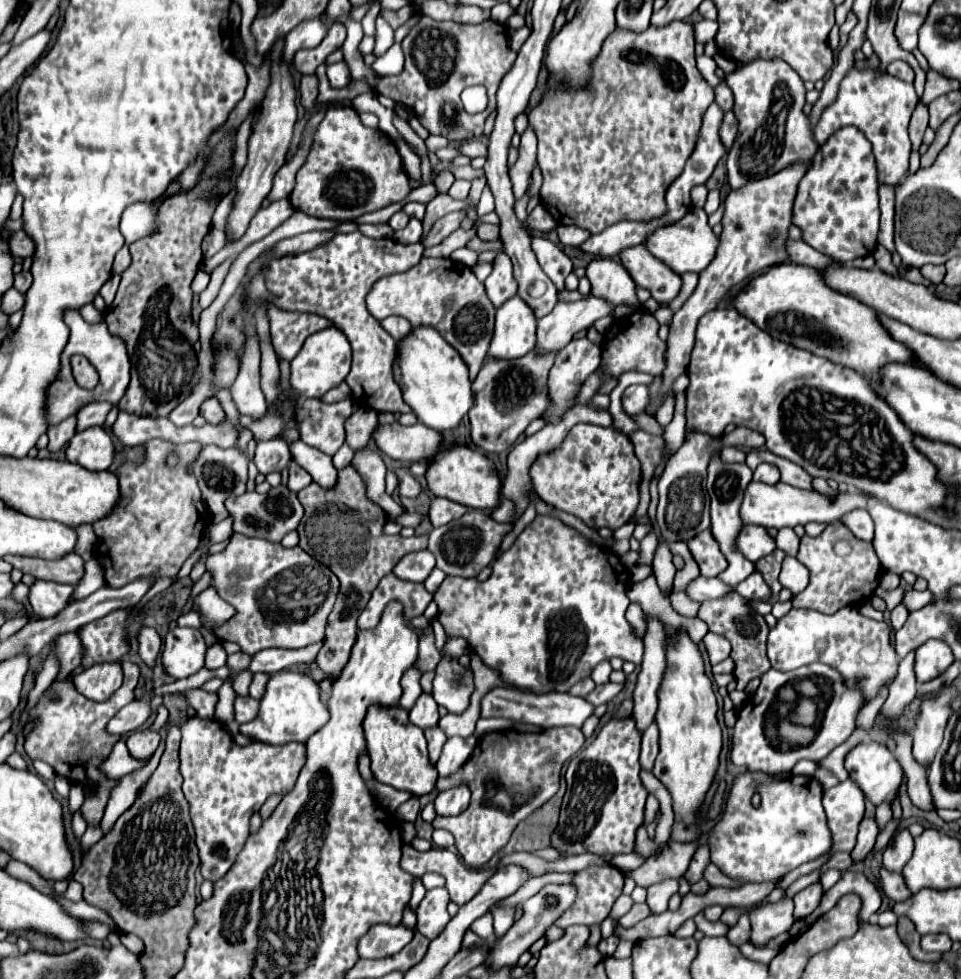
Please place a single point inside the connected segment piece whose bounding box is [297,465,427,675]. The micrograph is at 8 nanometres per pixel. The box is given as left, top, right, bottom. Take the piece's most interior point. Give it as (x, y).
(346, 534)

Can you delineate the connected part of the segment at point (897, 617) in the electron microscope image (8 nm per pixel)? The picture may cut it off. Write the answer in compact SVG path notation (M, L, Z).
M902 603L891 611L890 625L894 632L899 630L904 625L905 621L909 616L909 613L910 612L907 607Z

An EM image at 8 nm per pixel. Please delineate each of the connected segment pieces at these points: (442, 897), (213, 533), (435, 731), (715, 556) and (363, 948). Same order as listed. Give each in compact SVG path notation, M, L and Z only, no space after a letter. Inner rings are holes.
M445 887L429 889L423 897L423 901L419 903L417 929L427 939L435 939L443 931L443 927L449 923L451 917L447 913L447 903L449 903L449 893Z
M231 517L219 521L219 523L213 523L209 529L207 529L207 535L209 535L209 541L213 543L219 543L219 541L225 541L233 535L233 529L231 529Z
M435 725L433 729L425 729L425 737L427 737L427 743L429 743L429 757L431 757L433 763L437 763L441 747L445 745L447 737L445 737L445 733L439 725Z
M709 529L701 531L697 537L689 539L687 547L689 547L693 559L697 561L703 577L717 577L727 567L727 559L721 553L721 549Z
M403 923L397 925L373 925L359 941L359 957L361 959L383 959L395 955L413 939L413 929Z

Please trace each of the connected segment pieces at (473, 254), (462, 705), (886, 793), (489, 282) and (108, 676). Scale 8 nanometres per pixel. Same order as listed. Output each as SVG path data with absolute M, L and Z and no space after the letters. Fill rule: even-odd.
M461 247L461 249L457 249L457 251L451 253L451 259L457 261L457 263L461 263L461 265L465 265L465 267L473 267L473 265L477 265L479 251L471 251L467 247Z
M441 651L441 661L435 667L433 699L449 713L463 713L469 707L469 697L473 691L473 671Z
M877 741L855 745L845 757L845 769L873 805L893 801L903 783L901 765L893 753Z
M499 253L493 261L493 273L485 279L485 291L495 309L499 309L509 297L517 293L517 281L513 277L511 259L505 253Z
M95 663L73 675L79 693L91 701L107 701L123 683L121 663Z

